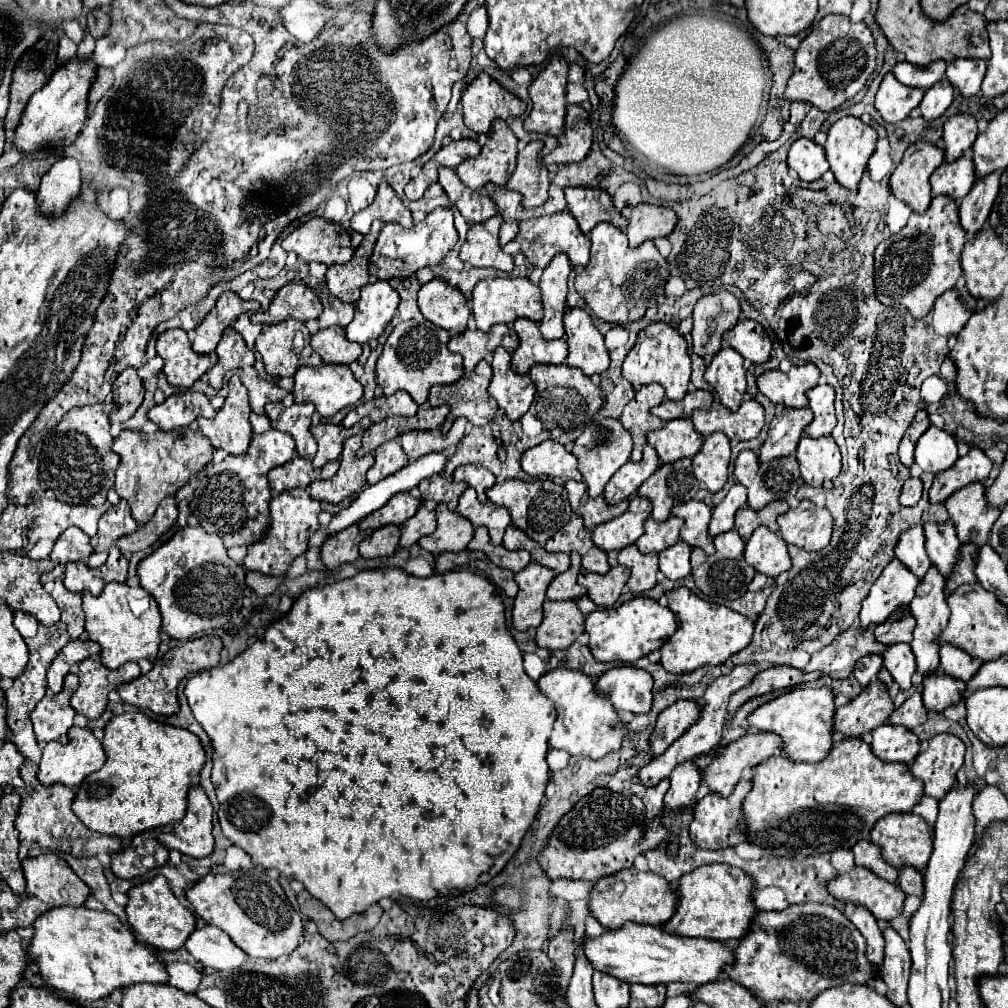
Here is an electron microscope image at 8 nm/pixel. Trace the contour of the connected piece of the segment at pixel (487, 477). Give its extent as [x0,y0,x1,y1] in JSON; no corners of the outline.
[453,464,495,502]

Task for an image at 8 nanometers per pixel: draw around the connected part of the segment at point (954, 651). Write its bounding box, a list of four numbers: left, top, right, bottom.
[939,644,983,682]

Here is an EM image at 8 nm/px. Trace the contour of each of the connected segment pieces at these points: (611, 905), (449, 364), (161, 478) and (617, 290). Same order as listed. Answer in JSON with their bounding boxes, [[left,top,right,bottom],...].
[[589,868,679,930],[377,320,463,406],[113,428,213,524],[575,222,669,326]]

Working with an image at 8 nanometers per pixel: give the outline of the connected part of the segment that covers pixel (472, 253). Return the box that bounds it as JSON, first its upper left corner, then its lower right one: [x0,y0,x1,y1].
[461,214,514,272]

